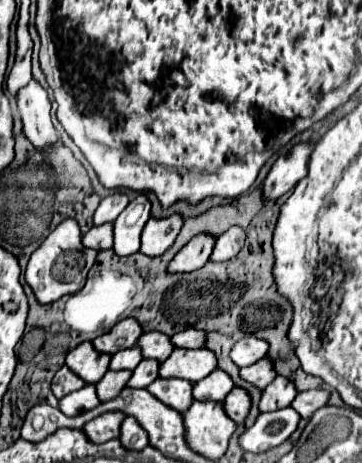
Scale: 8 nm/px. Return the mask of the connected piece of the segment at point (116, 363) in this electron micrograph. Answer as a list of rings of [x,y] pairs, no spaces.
[[[128,348],[112,356],[108,370],[134,370],[138,364],[140,364],[140,352],[136,348]]]

